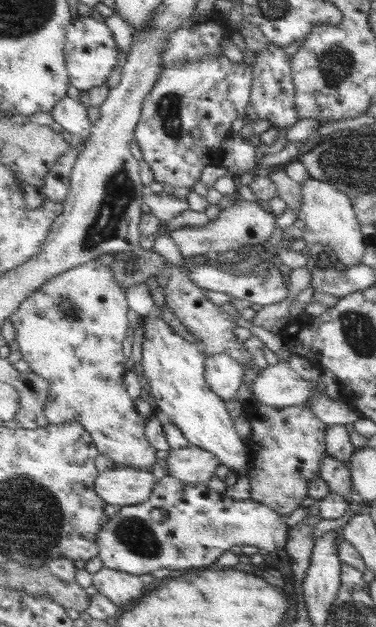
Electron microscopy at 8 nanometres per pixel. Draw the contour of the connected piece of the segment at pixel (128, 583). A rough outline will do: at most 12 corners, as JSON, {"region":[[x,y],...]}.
{"region":[[107,566],[94,585],[117,607],[145,595],[139,575]]}

